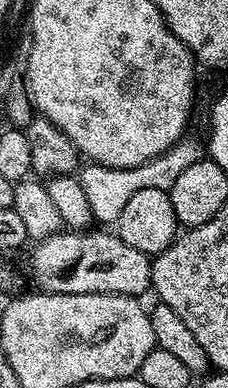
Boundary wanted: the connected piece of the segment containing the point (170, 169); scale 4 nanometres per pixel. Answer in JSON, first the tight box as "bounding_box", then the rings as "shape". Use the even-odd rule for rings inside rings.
{"bounding_box":[78,141,202,224],"shape":[[[188,141],[176,142],[169,150],[162,152],[154,160],[134,168],[122,168],[119,170],[118,168],[106,168],[95,164],[85,165],[79,171],[78,177],[82,184],[82,192],[86,192],[86,201],[90,204],[93,219],[100,224],[114,224],[118,220],[122,208],[126,208],[126,203],[137,192],[142,192],[142,188],[171,190],[174,180],[178,180],[178,175],[185,168],[190,168],[190,164],[199,162],[202,157],[201,147],[199,150],[194,143]]]}

